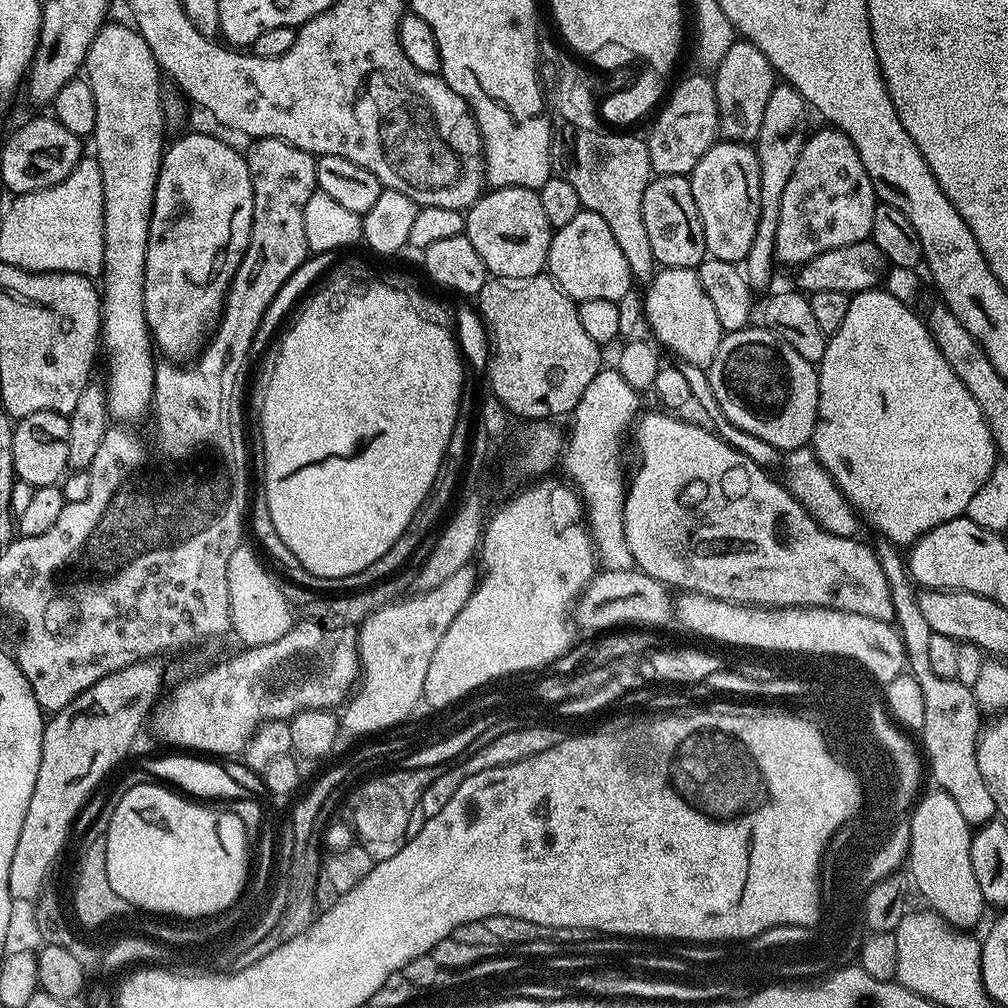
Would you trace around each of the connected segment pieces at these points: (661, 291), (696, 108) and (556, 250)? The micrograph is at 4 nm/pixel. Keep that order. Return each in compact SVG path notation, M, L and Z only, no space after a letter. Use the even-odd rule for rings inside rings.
M661 267L645 292L648 293L644 296L644 316L655 343L661 349L669 348L677 361L707 369L714 354L718 354L720 339L726 334L706 290L702 290L702 282L698 282L696 269Z
M688 76L672 92L672 97L664 104L664 109L656 116L652 129L646 133L648 149L650 150L650 162L656 176L688 176L698 166L698 158L710 150L710 146L717 143L720 131L720 115L718 114L718 102L714 94L714 86L709 77Z
M587 210L574 214L566 226L553 231L546 272L570 299L577 302L590 298L620 302L634 288L632 271L618 242L614 242L614 234L610 234L610 226L606 226L606 221L598 218L598 214Z

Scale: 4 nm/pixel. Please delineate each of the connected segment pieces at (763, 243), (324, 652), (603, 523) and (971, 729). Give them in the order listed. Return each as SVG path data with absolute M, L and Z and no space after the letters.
M780 82L770 94L766 110L762 114L762 130L758 130L758 138L754 142L758 170L762 178L762 206L754 242L750 246L747 258L742 261L744 277L753 290L766 287L772 280L782 193L786 190L786 182L790 182L790 174L794 174L794 166L798 166L798 154L802 154L802 146L806 139L804 123L808 120L808 112L810 113L810 105L804 101L800 91L790 87L787 82Z
M304 620L293 623L292 629L278 642L257 648L245 647L244 652L205 670L201 676L186 680L168 696L168 701L155 709L156 732L168 744L180 750L195 750L216 758L243 753L248 740L268 720L289 721L302 710L327 708L336 710L349 699L358 684L358 632L340 622Z
M601 367L600 373L586 386L586 394L578 402L576 411L571 413L572 436L567 437L566 451L562 456L562 464L568 467L567 479L571 481L584 505L584 516L586 517L586 527L592 533L592 544L596 547L596 555L599 563L607 571L630 570L634 567L630 546L626 542L624 533L624 493L626 491L626 468L620 465L620 443L624 440L624 431L633 427L638 413L641 411L641 393L636 392L618 374L615 367Z
M883 538L877 539L877 544L874 544L874 551L876 553L876 557L878 558L878 562L882 566L882 574L886 574L886 582L890 586L890 602L894 604L894 624L900 633L900 637L902 638L902 642L904 643L904 654L906 657L906 668L907 671L913 676L914 679L918 682L918 686L922 686L922 699L926 702L926 722L924 723L922 729L922 735L924 735L924 744L922 740L922 752L926 757L927 767L930 769L930 776L933 776L934 779L937 780L939 787L946 793L950 794L950 798L954 798L955 804L958 806L958 811L962 813L962 818L966 818L966 822L970 826L979 826L987 822L988 820L993 819L997 815L996 803L994 802L994 797L990 794L990 786L986 786L986 778L982 778L982 770L978 770L978 758L976 757L976 747L978 746L978 742L980 741L980 733L982 731L982 719L980 720L980 716L982 717L982 709L980 707L980 703L976 700L976 694L973 688L970 686L966 686L961 680L957 680L956 678L942 678L941 675L937 674L930 662L929 657L929 643L930 643L930 634L932 631L930 630L930 625L926 623L926 618L922 614L922 610L918 607L917 600L917 589L914 587L914 581L911 576L908 575L908 566L905 560L905 557L902 555L901 549L897 547L895 544L891 544L888 540Z

